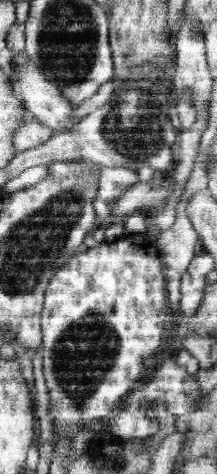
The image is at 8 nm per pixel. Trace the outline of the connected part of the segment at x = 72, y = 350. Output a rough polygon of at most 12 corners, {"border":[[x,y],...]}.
{"border":[[156,239],[76,254],[47,287],[56,425],[118,411],[169,322]]}

